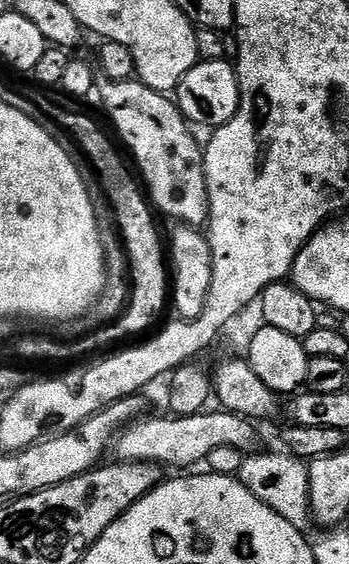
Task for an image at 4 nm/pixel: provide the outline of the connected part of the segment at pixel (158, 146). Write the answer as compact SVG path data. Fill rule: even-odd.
M135 78L133 80L107 80L103 79L96 88L97 95L102 95L102 104L110 115L116 131L122 135L121 143L130 147L134 155L133 163L138 163L137 171L144 181L145 191L152 201L153 207L159 213L162 212L172 219L178 220L182 226L202 226L209 221L210 203L208 202L208 190L206 189L206 161L204 148L193 136L191 125L183 118L177 103L169 95L152 90L147 84Z

